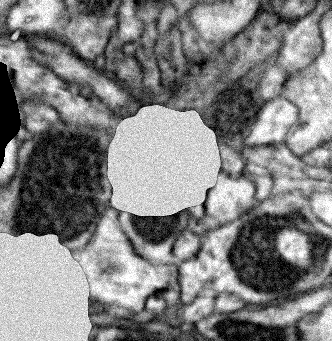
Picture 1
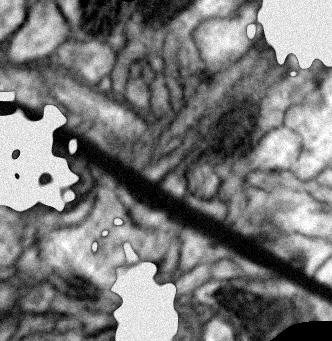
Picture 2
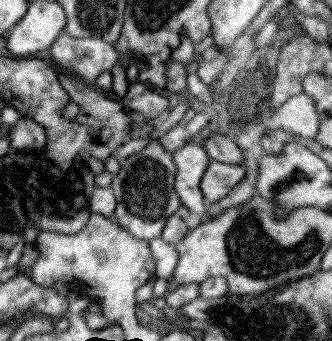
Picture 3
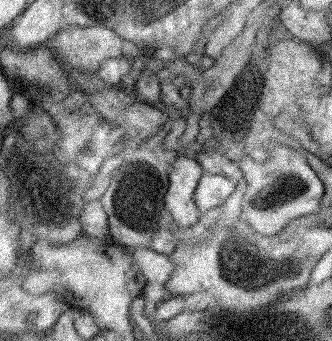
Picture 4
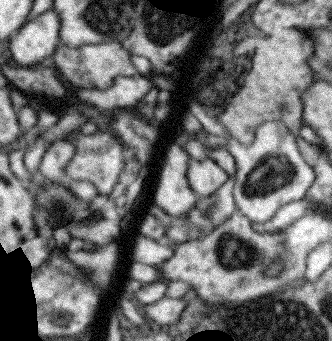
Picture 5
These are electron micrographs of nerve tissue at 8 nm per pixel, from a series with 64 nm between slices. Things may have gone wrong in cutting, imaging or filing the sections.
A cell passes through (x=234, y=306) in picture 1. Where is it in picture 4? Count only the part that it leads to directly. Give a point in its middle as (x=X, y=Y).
(x=201, y=301)

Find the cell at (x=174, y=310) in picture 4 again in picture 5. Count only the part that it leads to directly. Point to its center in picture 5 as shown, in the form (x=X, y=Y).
(x=151, y=293)

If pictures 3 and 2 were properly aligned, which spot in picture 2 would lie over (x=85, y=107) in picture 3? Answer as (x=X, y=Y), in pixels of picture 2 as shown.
(x=82, y=117)

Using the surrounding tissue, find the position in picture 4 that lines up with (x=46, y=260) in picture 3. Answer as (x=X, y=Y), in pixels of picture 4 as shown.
(x=38, y=272)

